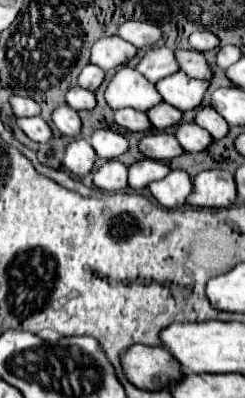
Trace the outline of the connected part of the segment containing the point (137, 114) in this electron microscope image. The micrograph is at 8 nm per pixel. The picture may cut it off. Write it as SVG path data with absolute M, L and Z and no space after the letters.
M115 109L113 111L113 121L117 125L129 129L129 131L139 131L139 133L143 133L143 131L153 127L149 123L147 115L141 113L141 111L135 111L135 109Z

